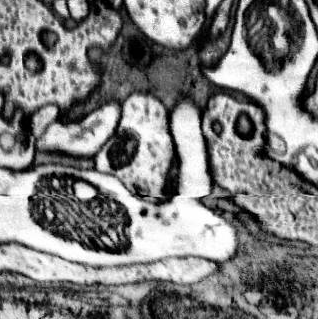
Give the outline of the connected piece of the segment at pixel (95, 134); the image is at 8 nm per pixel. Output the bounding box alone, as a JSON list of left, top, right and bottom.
[36,99,120,157]

